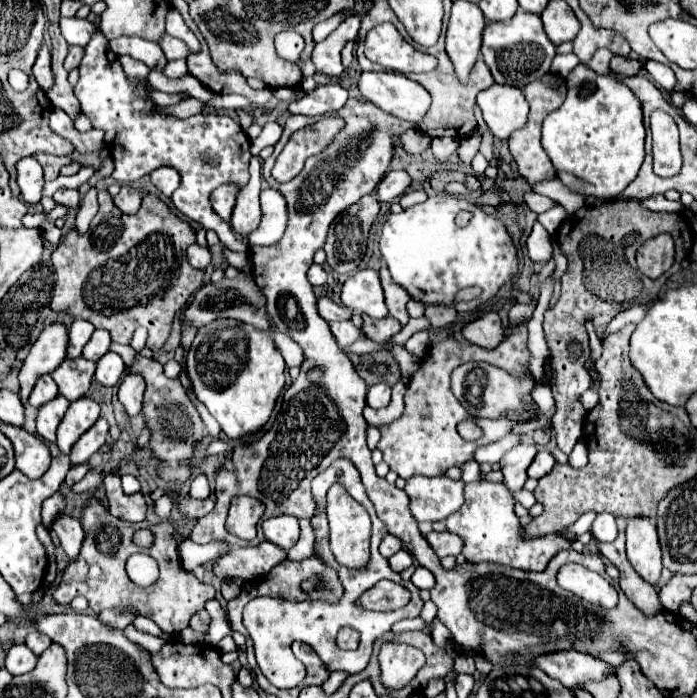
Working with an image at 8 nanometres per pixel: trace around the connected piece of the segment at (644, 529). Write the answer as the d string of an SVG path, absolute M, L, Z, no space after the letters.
M633 517L627 523L627 559L633 569L649 585L657 585L661 577L661 547L657 539L655 519Z

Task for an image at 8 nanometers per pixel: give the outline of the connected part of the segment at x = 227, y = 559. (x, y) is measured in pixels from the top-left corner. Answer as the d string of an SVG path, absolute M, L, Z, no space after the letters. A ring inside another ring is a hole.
M263 541L257 547L243 547L231 549L227 555L219 557L213 563L213 573L221 579L235 577L235 579L255 579L265 575L273 565L287 557L285 549L277 547L271 541Z

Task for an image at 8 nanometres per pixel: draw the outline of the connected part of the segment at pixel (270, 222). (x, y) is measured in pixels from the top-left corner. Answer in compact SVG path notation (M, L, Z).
M275 189L261 191L261 223L255 231L247 235L249 245L275 245L285 231L287 223L287 209L283 197Z

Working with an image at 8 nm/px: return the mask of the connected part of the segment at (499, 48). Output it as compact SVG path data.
M517 9L517 13L509 21L489 23L485 27L481 53L483 53L483 59L495 83L513 85L513 87L523 89L527 83L543 77L549 71L551 61L555 57L555 45L543 31L539 15L531 15L523 9Z

